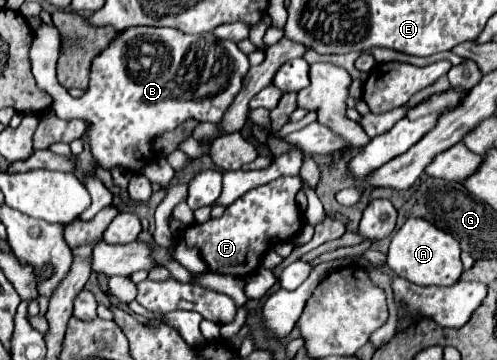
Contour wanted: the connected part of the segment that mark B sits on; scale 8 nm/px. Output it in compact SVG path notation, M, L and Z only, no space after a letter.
M43 23L35 31L35 39L29 49L33 77L37 85L53 97L53 111L59 119L69 121L81 117L91 123L87 131L91 153L105 169L125 167L129 171L141 171L155 157L151 151L151 139L165 131L173 131L189 117L197 121L219 123L227 107L233 103L233 97L241 91L243 77L249 71L247 55L239 51L233 41L217 39L213 33L185 35L179 29L169 27L131 27L119 33L119 37L92 61L89 91L81 99L75 99L55 79L55 65L61 53L61 45L61 33L55 25Z

